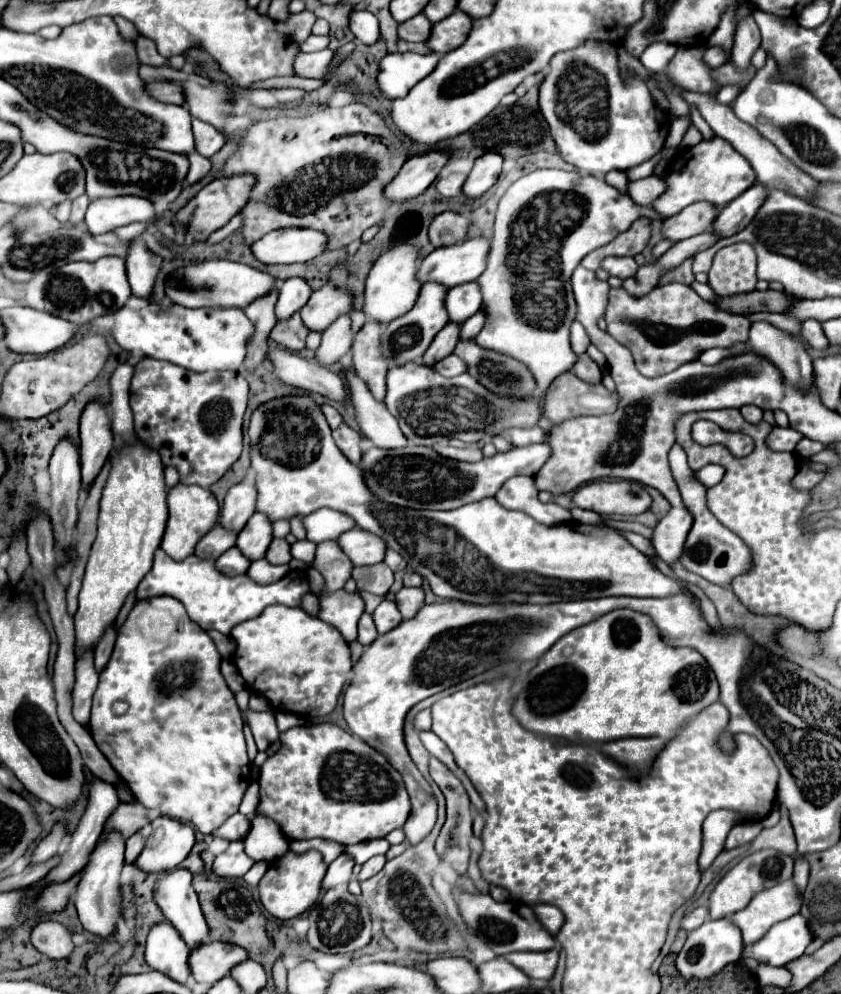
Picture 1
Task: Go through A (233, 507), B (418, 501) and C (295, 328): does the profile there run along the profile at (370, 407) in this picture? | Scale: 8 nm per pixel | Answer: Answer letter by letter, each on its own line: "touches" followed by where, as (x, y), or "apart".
A: apart
B: touches (388, 448)
C: apart

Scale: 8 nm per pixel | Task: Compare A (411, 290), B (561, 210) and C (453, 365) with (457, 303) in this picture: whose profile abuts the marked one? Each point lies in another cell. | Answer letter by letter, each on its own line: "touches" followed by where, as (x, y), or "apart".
A: apart
B: touches (481, 293)
C: apart

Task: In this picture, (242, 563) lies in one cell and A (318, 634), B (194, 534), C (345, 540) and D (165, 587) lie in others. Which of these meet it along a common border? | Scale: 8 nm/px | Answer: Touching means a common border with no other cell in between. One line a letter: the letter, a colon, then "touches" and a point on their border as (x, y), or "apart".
A: apart
B: apart
C: apart
D: touches (226, 573)

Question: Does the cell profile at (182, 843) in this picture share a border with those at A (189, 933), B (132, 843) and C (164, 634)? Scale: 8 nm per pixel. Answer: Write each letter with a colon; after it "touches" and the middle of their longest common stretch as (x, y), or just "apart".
A: touches (171, 870)
B: touches (144, 846)
C: touches (178, 820)

